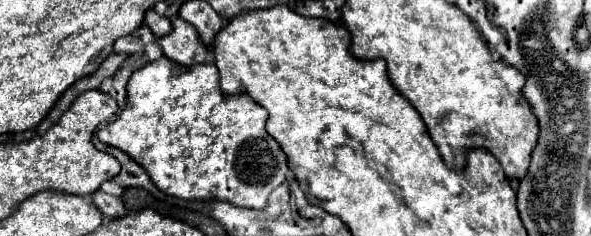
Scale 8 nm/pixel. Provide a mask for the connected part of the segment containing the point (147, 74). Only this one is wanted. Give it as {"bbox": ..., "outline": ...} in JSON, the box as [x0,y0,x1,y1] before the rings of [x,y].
{"bbox":[97,56,289,208],"outline":[[[162,56],[158,60],[145,64],[143,68],[133,72],[133,76],[127,82],[127,98],[125,98],[125,108],[123,108],[121,116],[115,122],[103,126],[97,136],[99,136],[99,140],[103,144],[109,144],[109,146],[115,146],[115,148],[123,150],[129,158],[133,158],[139,166],[143,166],[145,172],[149,174],[151,182],[159,190],[163,190],[165,194],[171,194],[171,196],[177,196],[177,198],[183,198],[183,200],[223,200],[223,202],[231,202],[231,204],[243,206],[243,208],[265,208],[269,194],[279,184],[283,184],[283,180],[287,176],[287,170],[289,170],[285,152],[281,150],[281,146],[265,130],[267,116],[269,116],[267,110],[261,108],[257,102],[249,100],[247,94],[225,94],[225,92],[221,92],[221,88],[219,88],[219,72],[217,72],[215,64],[197,64],[197,66],[185,68],[185,66],[179,66],[176,62]]]}

